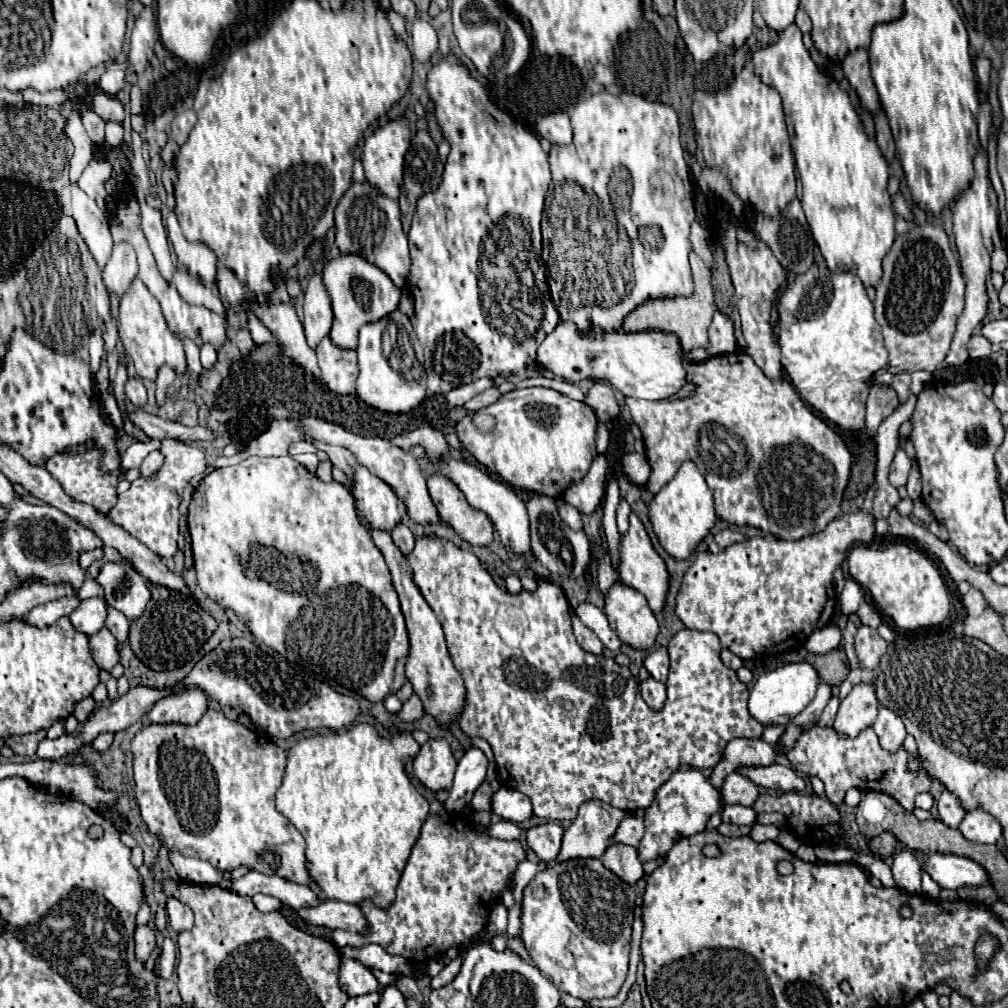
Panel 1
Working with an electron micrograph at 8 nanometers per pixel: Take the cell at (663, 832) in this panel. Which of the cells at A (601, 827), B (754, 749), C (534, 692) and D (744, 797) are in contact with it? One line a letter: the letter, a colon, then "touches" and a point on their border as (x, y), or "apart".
A: apart
B: touches (712, 782)
C: touches (671, 776)
D: touches (720, 796)

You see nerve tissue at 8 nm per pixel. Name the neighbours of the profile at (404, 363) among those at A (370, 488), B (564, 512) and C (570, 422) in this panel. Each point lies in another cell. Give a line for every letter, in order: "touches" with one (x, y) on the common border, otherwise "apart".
A: apart
B: apart
C: apart

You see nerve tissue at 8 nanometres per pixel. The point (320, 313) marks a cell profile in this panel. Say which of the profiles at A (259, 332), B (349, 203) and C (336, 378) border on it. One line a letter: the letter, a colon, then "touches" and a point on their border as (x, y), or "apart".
A: apart
B: apart
C: touches (321, 340)

